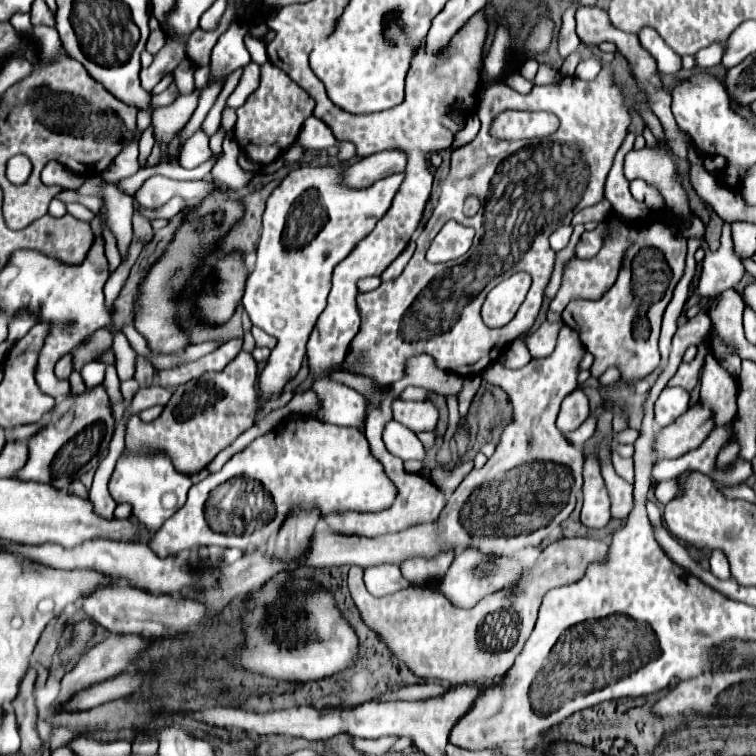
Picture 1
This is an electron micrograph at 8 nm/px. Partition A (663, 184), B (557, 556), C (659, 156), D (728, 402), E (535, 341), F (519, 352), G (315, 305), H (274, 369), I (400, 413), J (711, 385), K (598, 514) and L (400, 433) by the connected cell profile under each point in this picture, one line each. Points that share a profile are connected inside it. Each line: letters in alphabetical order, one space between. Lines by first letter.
A C
B
D J
E
F
G H
I
K
L

